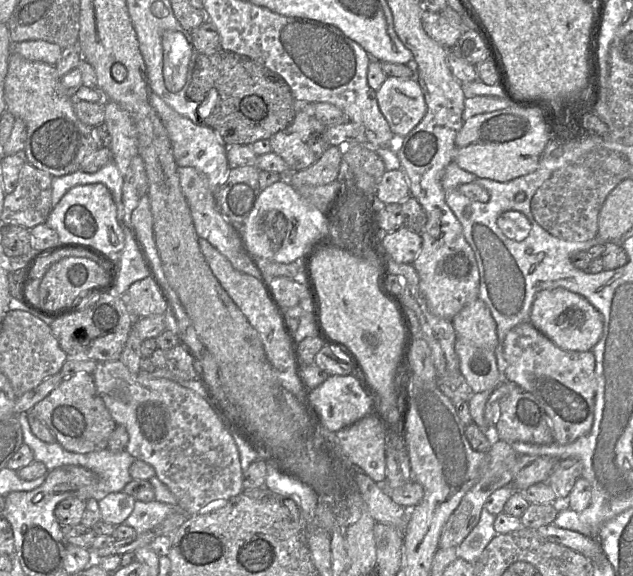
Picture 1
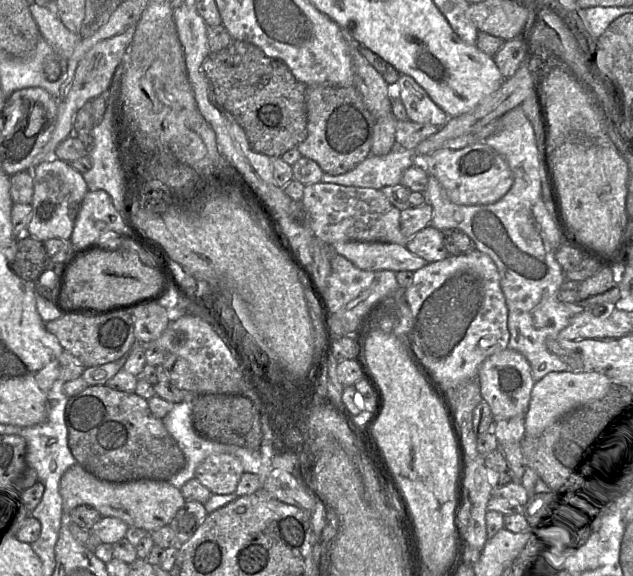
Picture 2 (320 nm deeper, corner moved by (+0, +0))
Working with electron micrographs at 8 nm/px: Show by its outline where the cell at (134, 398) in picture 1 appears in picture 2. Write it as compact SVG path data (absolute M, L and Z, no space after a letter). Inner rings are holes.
M220 453L208 456L199 464L194 478L214 495L229 495L235 493L243 474L238 458Z

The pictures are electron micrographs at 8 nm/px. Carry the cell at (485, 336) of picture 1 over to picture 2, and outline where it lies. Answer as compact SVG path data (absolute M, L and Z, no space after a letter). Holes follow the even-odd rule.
M507 347L490 355L480 365L477 378L483 400L491 408L496 421L507 420L513 417L523 417L525 415L535 381L532 377L529 362L520 352Z

